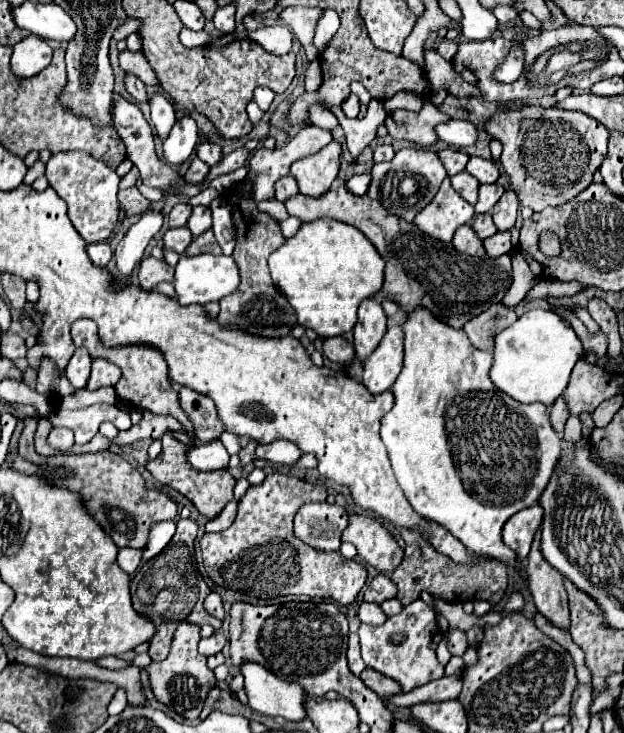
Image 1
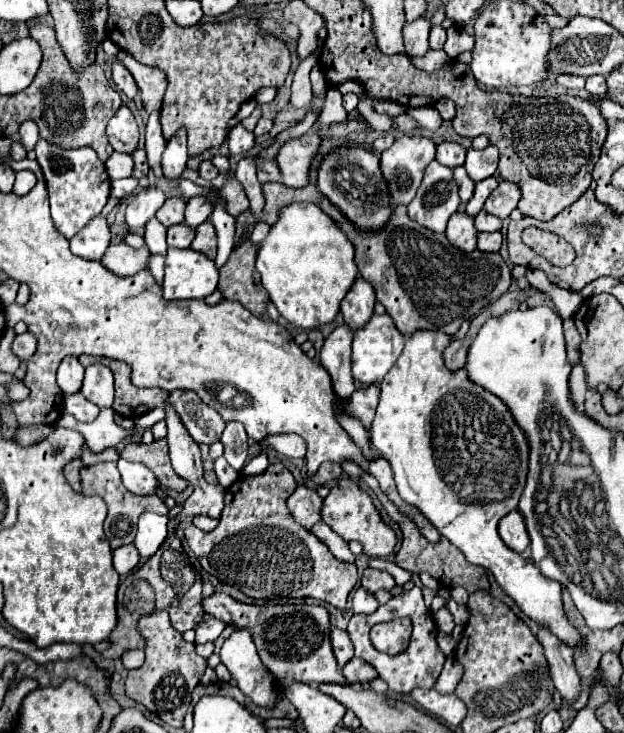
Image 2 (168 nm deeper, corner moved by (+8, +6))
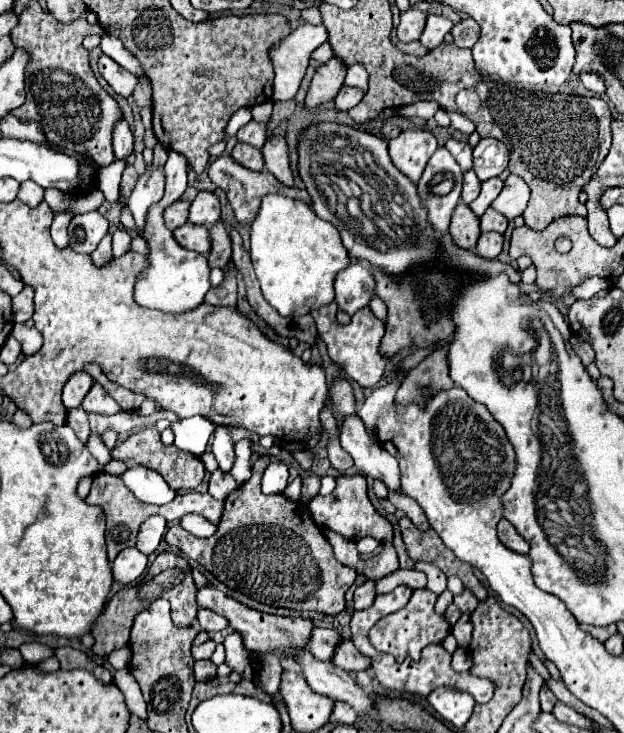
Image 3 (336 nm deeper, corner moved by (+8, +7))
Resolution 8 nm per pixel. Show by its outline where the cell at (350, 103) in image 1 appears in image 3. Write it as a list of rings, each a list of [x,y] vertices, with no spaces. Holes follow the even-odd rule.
[[[342,86],[342,90],[336,94],[334,102],[336,102],[336,108],[342,110],[342,112],[348,112],[350,108],[354,108],[360,100],[362,100],[364,92],[360,88],[348,88],[348,86]]]

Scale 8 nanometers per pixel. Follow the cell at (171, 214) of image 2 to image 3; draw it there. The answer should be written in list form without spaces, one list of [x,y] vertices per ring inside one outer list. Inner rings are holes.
[[[176,200],[174,204],[170,204],[166,210],[164,210],[164,224],[168,230],[174,230],[182,224],[188,222],[188,208],[190,208],[190,202],[184,202],[184,200]]]

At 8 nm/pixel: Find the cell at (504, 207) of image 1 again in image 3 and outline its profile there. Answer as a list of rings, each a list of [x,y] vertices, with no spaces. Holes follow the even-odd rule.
[[[510,174],[504,182],[502,192],[492,202],[492,208],[498,210],[500,214],[504,214],[508,220],[514,220],[516,216],[520,216],[524,212],[524,208],[528,204],[528,198],[530,198],[528,184],[520,176]]]

